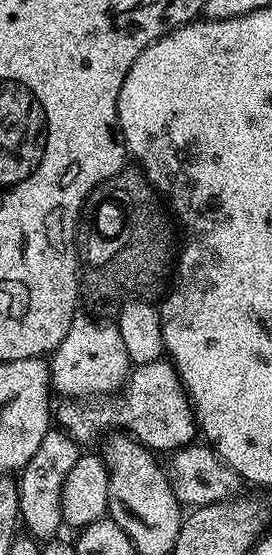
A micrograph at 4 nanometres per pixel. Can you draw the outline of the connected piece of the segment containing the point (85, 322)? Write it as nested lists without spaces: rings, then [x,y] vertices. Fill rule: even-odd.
[[[76,313],[69,324],[69,332],[65,332],[65,340],[50,355],[51,385],[56,395],[67,400],[91,400],[96,396],[109,396],[122,387],[128,373],[129,363],[125,344],[121,344],[121,332],[117,328],[109,328],[101,323],[100,319],[90,313]]]

